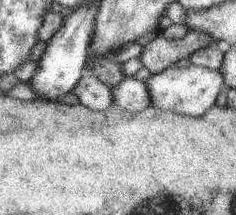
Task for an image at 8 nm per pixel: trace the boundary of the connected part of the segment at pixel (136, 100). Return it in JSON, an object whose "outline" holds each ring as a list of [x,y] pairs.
{"outline":[[[126,76],[118,85],[110,88],[114,105],[125,109],[130,113],[142,111],[150,106],[150,93],[144,81],[134,79],[133,76]]]}

